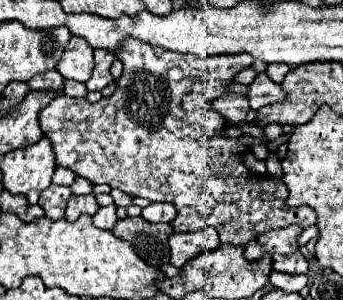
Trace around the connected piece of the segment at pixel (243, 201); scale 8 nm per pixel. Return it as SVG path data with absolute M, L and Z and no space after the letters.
M123 39L123 47L119 47L119 53L117 53L117 59L123 63L123 75L121 79L117 79L117 89L111 97L101 97L95 105L89 103L85 97L81 99L75 99L75 97L69 97L69 95L59 95L55 101L51 101L47 107L43 107L39 111L39 125L41 125L41 131L43 135L51 141L53 145L53 151L55 151L55 163L59 167L65 167L65 169L71 169L77 177L83 177L91 183L107 183L109 187L113 189L119 189L131 197L145 197L149 201L163 201L163 203L171 203L175 209L177 209L177 217L171 221L173 229L177 233L187 233L187 231L199 231L203 229L205 225L211 225L219 231L219 237L221 237L221 243L227 243L227 245L245 245L247 241L251 241L255 235L259 233L267 233L267 231L273 231L273 229L281 229L281 227L287 227L287 225L299 225L299 227L311 227L315 225L315 211L313 209L293 209L293 207L287 207L285 199L287 199L287 187L281 179L265 179L253 171L249 171L243 163L243 155L249 151L249 147L245 143L241 143L239 139L229 139L225 137L225 129L229 127L227 119L221 117L221 113L217 113L211 103L217 99L217 97L223 97L225 95L225 89L229 83L233 83L235 75L247 67L253 65L255 59L251 59L251 55L213 55L213 57L197 57L197 55L179 55L177 51L163 51L163 47L155 47L151 43L143 43L141 39Z

